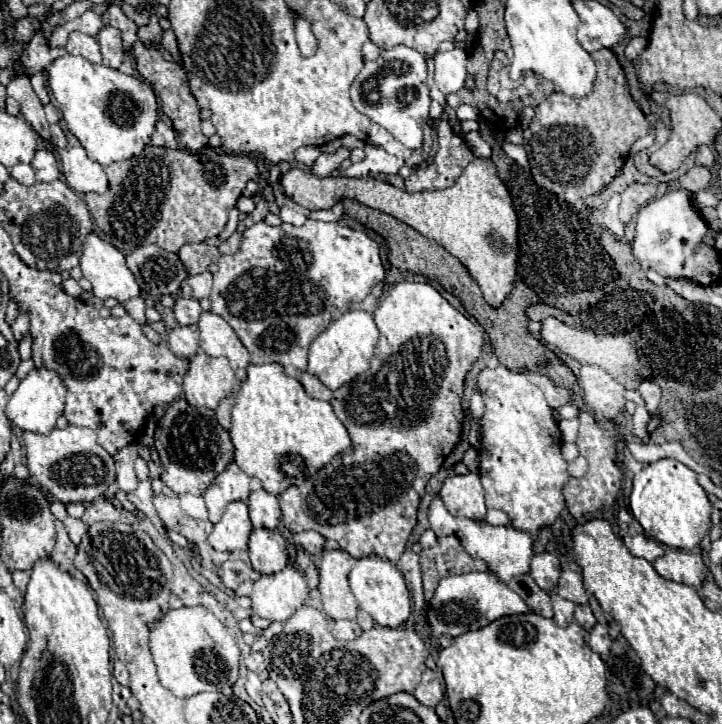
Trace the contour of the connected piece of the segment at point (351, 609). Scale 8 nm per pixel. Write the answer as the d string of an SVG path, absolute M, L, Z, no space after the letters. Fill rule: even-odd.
M340 548L332 552L324 552L322 556L322 564L318 570L320 572L318 590L322 596L324 612L334 620L356 618L358 604L348 588L348 574L354 568L354 564L356 560Z

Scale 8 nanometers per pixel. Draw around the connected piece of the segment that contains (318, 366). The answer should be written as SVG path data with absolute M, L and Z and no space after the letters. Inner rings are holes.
M364 310L346 312L342 318L332 322L320 336L314 338L308 350L308 372L314 374L322 384L328 384L330 390L340 388L342 384L354 380L370 368L370 358L378 344L378 328L372 314Z

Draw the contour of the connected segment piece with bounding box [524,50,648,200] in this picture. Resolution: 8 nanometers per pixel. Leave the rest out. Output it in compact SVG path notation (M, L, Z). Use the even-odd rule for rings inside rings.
M612 50L590 54L598 74L592 94L572 98L562 92L552 92L536 106L536 116L530 122L530 138L526 152L536 184L556 194L560 200L578 200L606 188L616 172L626 162L630 146L648 132L648 122L638 104L628 92L628 84Z

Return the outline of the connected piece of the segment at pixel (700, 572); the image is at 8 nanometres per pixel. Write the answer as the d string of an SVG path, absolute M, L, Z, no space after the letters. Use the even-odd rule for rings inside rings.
M668 548L664 556L654 560L652 564L654 564L654 570L666 580L682 582L688 586L700 586L704 580L704 562L700 554Z

